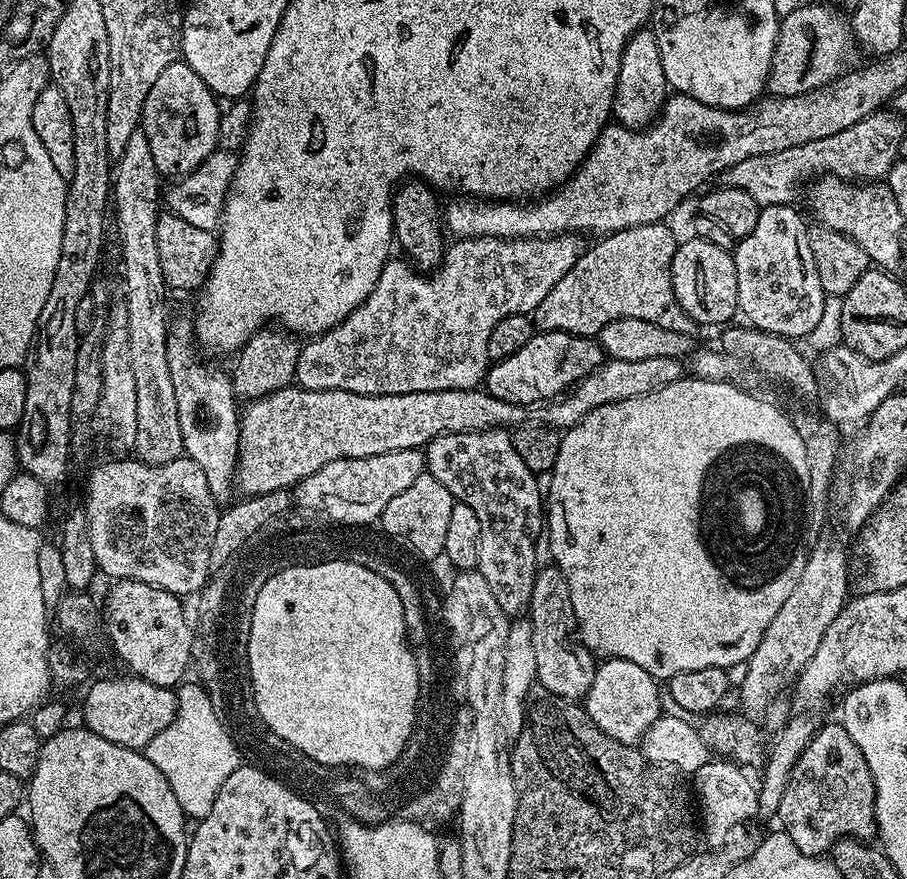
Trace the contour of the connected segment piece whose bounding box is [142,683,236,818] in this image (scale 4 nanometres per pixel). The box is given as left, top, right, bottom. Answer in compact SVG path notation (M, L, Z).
M192 683L187 685L188 700L187 696L181 699L174 722L142 750L150 762L162 770L166 782L170 782L170 790L174 790L174 798L178 798L178 806L182 806L188 818L210 814L222 782L234 774L232 764L236 764L236 752L232 752L232 744L228 744L228 736L220 732L220 724L216 724L216 716L212 716L212 708L208 708L208 700L204 700L200 689Z

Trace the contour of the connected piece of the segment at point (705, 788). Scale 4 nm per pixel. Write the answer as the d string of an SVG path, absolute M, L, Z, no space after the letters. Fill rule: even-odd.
M712 758L693 773L692 788L699 817L700 814L702 816L702 822L700 821L702 834L703 837L705 834L712 846L722 845L736 826L757 815L758 788L754 782L752 784L748 780L745 772L747 771L741 765L734 764L730 760Z

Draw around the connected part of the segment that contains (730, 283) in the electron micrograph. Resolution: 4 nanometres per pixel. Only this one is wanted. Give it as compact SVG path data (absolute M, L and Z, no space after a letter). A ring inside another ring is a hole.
M691 238L685 242L677 243L674 262L672 263L672 285L676 295L676 303L694 318L697 325L720 324L724 326L728 320L738 312L738 270L734 270L734 258L732 252L722 246L714 246L714 242L706 242L699 238Z

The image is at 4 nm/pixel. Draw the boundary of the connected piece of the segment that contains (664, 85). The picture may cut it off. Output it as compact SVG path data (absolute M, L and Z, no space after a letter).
M645 26L629 38L622 50L622 62L612 103L615 123L624 128L647 128L660 115L669 95L666 70L662 70L662 54L658 54L656 36L652 33L651 27Z

